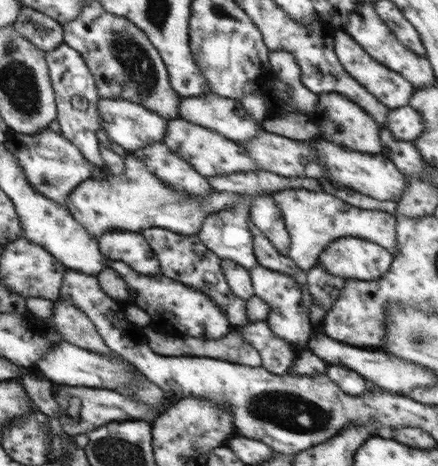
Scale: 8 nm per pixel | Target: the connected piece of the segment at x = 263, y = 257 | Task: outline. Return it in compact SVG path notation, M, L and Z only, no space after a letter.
M251 225L253 232L253 249L256 251L257 261L266 269L278 270L294 277L301 269L289 256L282 255L276 246L257 227Z

